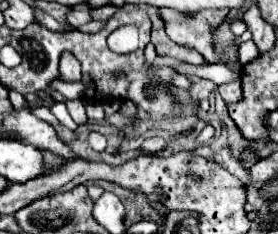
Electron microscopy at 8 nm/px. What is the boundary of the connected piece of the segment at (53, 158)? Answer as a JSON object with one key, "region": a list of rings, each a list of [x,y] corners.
{"region":[[[40,150],[40,152],[42,152],[42,158],[44,158],[44,164],[46,164],[46,174],[56,172],[56,170],[64,168],[64,164],[70,162],[70,160],[66,160],[64,156],[58,156],[58,154],[50,152],[50,150]]]}

